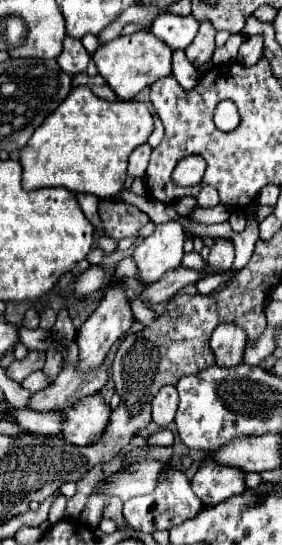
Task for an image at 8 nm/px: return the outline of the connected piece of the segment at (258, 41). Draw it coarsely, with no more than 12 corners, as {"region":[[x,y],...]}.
{"region":[[262,35],[243,40],[238,59],[254,65],[264,55]]}

